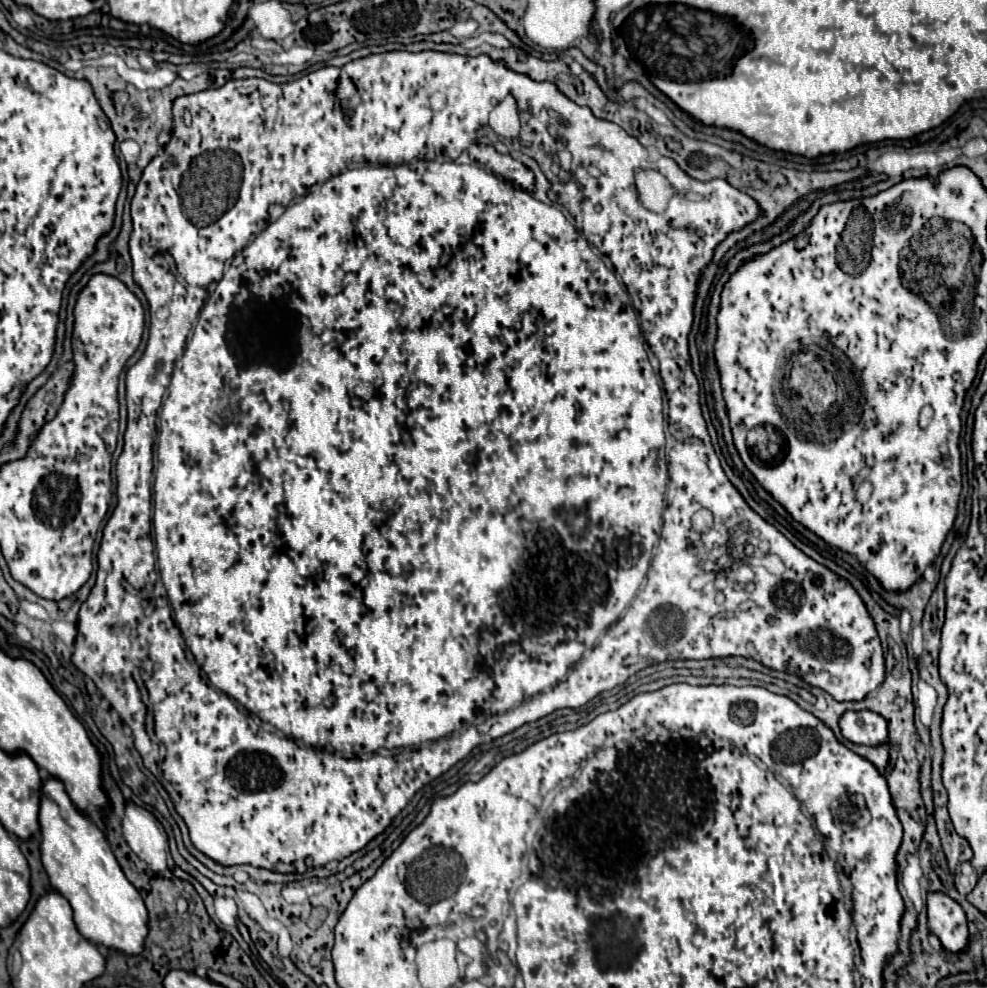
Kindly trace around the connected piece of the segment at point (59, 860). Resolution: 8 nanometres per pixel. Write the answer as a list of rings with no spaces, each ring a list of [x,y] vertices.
[[[49,777],[41,793],[41,861],[53,889],[69,901],[79,933],[95,947],[139,953],[143,941],[147,941],[147,907],[139,891],[123,875],[103,833],[75,809],[63,783]]]

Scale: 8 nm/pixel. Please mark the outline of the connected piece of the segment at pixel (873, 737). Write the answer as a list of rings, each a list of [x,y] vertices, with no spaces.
[[[847,711],[839,717],[839,727],[851,743],[879,745],[887,741],[887,721],[871,711]]]

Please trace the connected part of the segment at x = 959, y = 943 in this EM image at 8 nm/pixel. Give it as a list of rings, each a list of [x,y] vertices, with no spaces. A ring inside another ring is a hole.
[[[927,893],[929,929],[939,937],[947,951],[963,951],[967,947],[969,931],[965,911],[957,901],[945,893]]]

